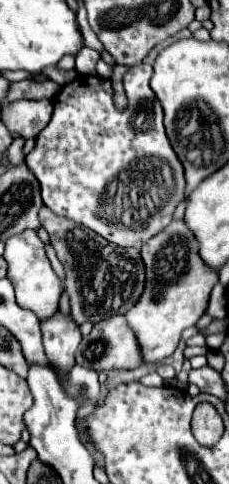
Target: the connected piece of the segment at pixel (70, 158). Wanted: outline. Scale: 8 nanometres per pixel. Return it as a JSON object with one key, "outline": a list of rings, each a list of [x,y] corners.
{"outline":[[[143,62],[143,64],[131,66],[129,72],[123,76],[123,88],[125,88],[125,96],[127,96],[125,110],[115,108],[115,104],[113,104],[115,92],[113,92],[111,82],[105,78],[81,74],[73,82],[65,84],[59,90],[59,94],[55,96],[55,110],[53,110],[49,124],[39,132],[33,152],[25,158],[27,166],[31,168],[31,172],[35,174],[35,178],[41,184],[41,196],[43,196],[43,204],[47,208],[51,208],[59,216],[65,216],[69,220],[75,220],[75,222],[91,228],[93,232],[97,232],[111,244],[119,244],[123,248],[133,248],[133,246],[145,244],[151,236],[159,234],[173,220],[173,212],[175,212],[177,204],[183,200],[183,190],[185,190],[183,170],[179,170],[179,164],[175,164],[171,160],[169,174],[173,174],[173,176],[169,176],[169,202],[149,210],[147,202],[143,200],[147,190],[141,190],[143,176],[145,176],[143,168],[139,174],[133,172],[137,166],[137,160],[141,160],[141,158],[155,160],[159,154],[163,154],[161,150],[165,146],[169,146],[169,150],[171,150],[167,136],[165,136],[165,140],[161,140],[159,134],[151,132],[155,128],[159,128],[159,132],[163,130],[163,110],[161,110],[161,104],[159,104],[155,92],[149,88],[151,74],[153,74],[153,68]]]}

